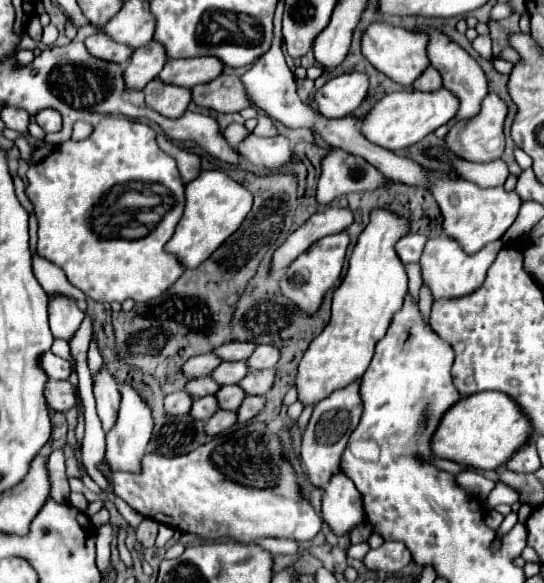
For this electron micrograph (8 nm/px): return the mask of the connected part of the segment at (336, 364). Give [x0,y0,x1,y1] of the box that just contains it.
[295,209,407,407]

